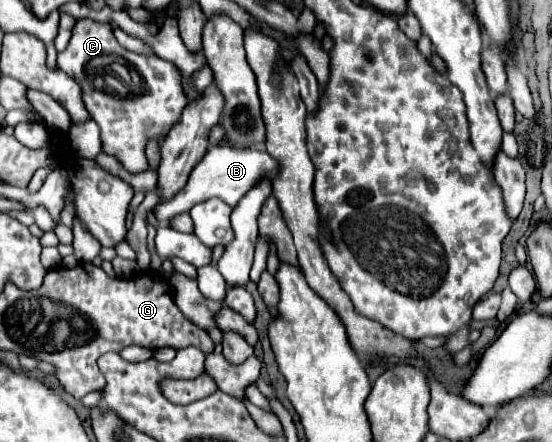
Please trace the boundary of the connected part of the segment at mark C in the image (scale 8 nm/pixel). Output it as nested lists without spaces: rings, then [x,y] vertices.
[[[78,19],[68,47],[62,53],[58,53],[58,69],[62,69],[72,79],[76,79],[78,85],[82,87],[82,97],[88,107],[88,113],[100,127],[102,151],[114,155],[122,163],[122,167],[130,173],[142,173],[148,169],[148,159],[144,153],[146,143],[150,139],[160,141],[162,137],[166,137],[168,131],[180,121],[182,109],[188,105],[188,99],[182,93],[178,69],[174,69],[174,65],[170,65],[168,61],[160,61],[154,55],[132,53],[120,47],[108,23]]]

